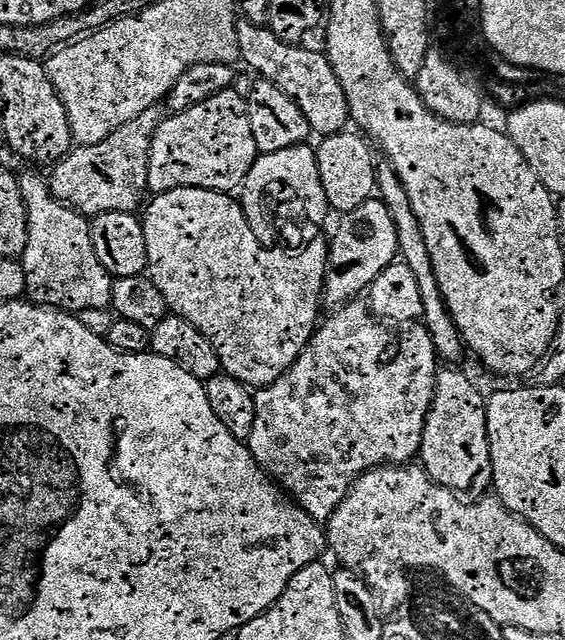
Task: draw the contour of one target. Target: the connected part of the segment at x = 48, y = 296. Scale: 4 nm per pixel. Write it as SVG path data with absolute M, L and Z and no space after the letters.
M36 173L19 178L22 199L28 208L28 238L22 258L26 293L37 305L59 307L64 311L88 309L106 293L106 274L100 268L92 242L89 218L80 210L54 196L52 186Z

